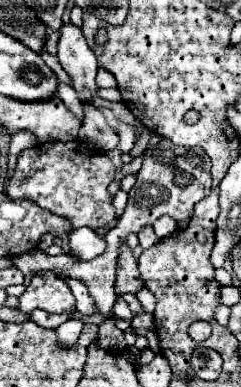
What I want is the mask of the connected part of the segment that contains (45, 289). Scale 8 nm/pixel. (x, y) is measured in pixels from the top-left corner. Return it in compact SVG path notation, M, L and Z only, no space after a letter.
M41 271L29 279L25 293L19 297L19 309L23 313L31 313L33 309L67 313L75 309L75 297L61 277L51 271Z

